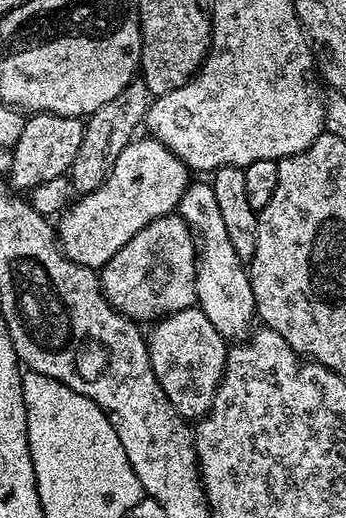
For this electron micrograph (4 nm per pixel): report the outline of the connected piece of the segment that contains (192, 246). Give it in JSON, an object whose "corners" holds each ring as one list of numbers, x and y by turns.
{"corners":[[164,215,134,233,134,237,130,237,130,241,126,241,126,245,122,245,99,272,104,298,129,319,156,321,174,311,197,306,198,243,191,227,175,227,172,221,172,215]]}

